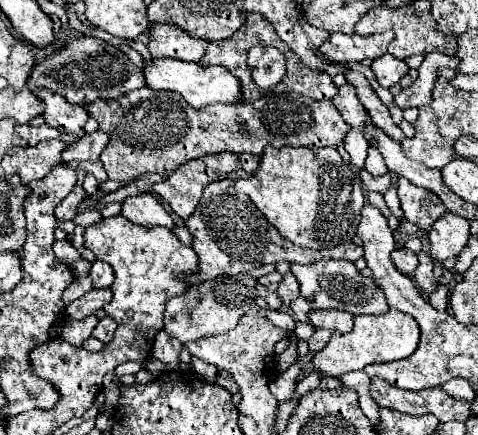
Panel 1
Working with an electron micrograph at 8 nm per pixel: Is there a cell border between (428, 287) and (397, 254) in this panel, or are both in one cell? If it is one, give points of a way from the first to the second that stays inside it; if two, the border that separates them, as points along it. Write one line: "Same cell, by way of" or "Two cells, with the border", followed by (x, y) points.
Two cells, with the border (412, 277), (414, 271), (416, 271), (419, 265), (419, 259), (417, 255)

